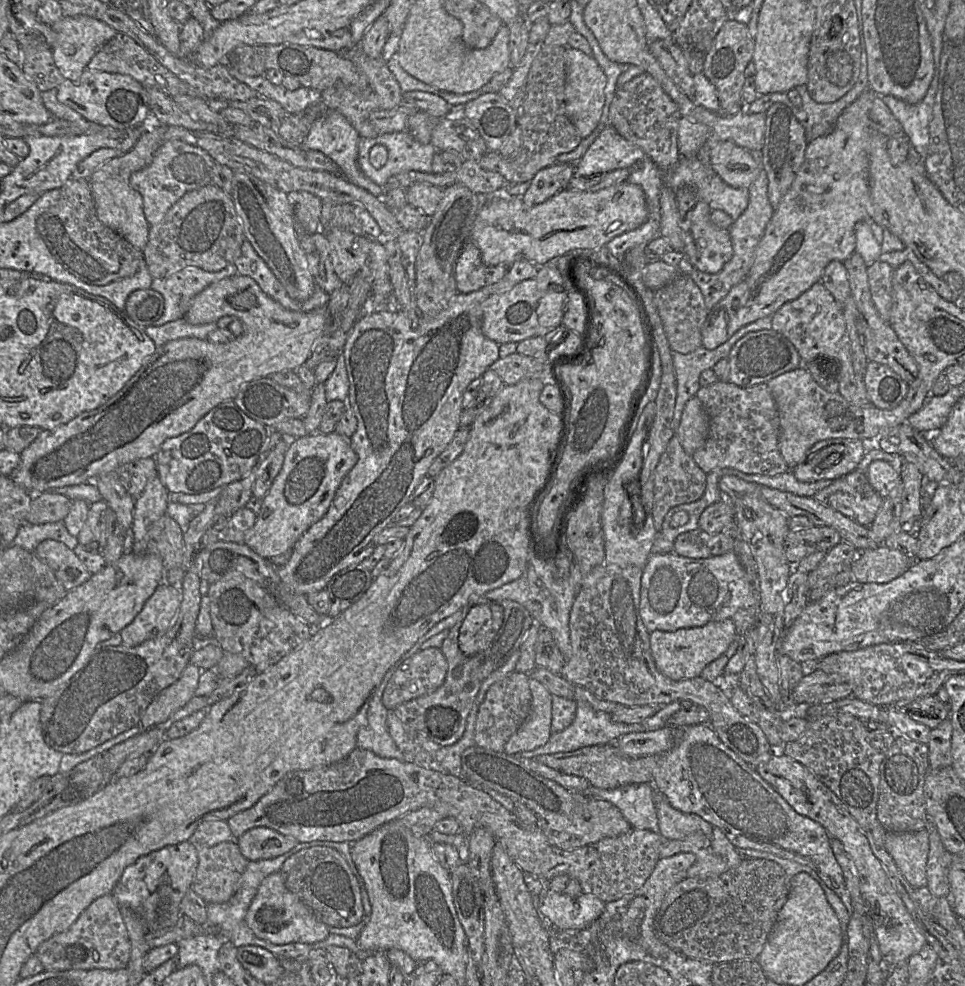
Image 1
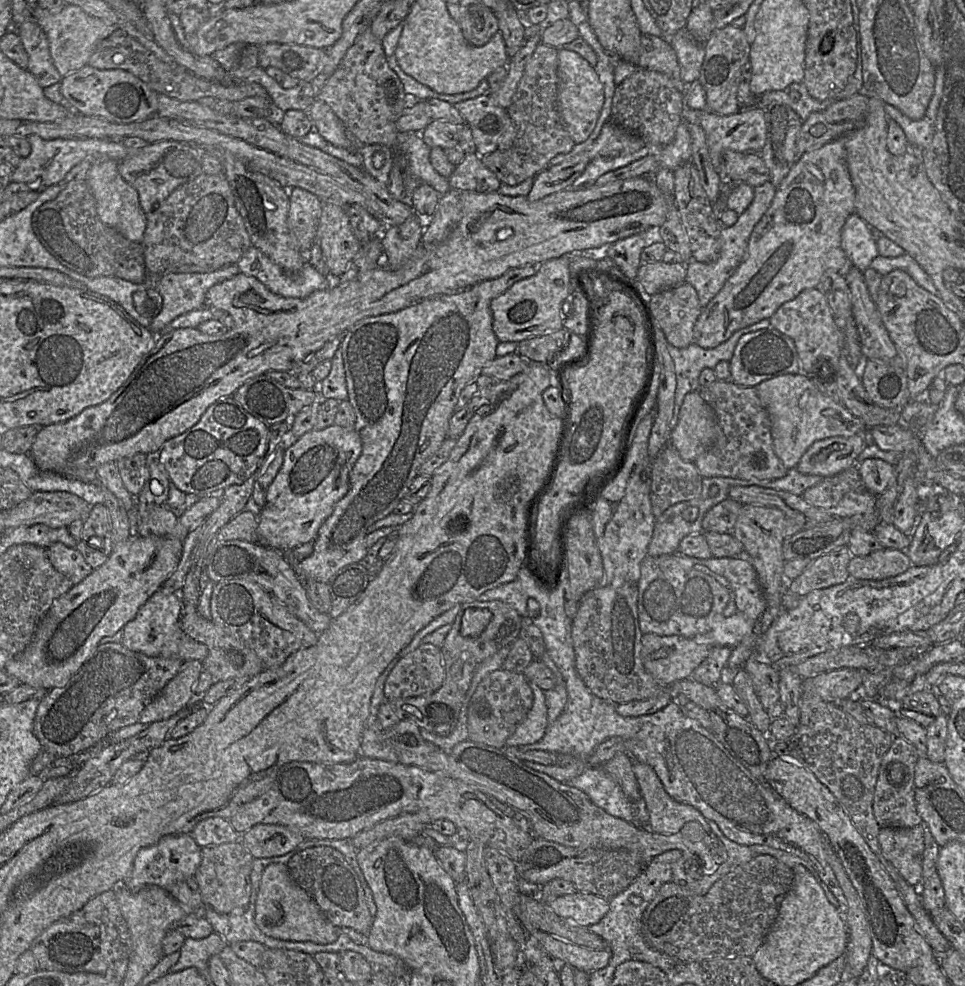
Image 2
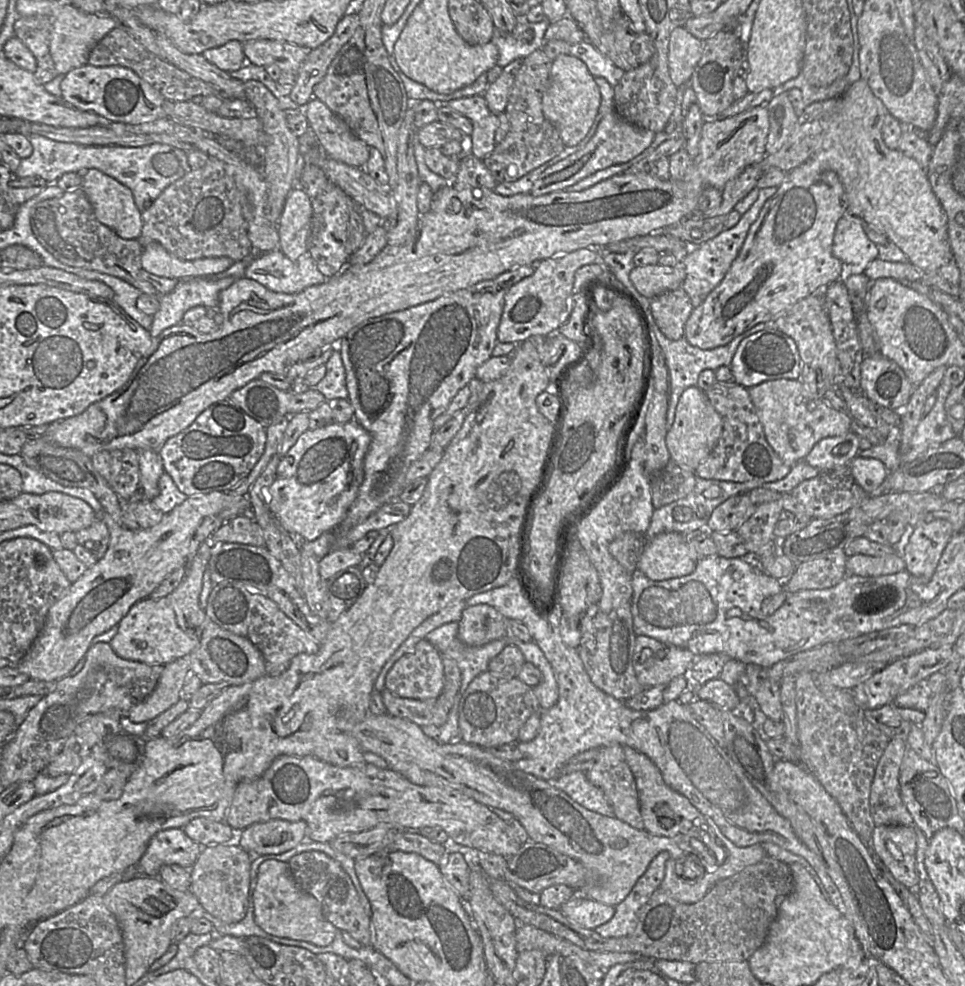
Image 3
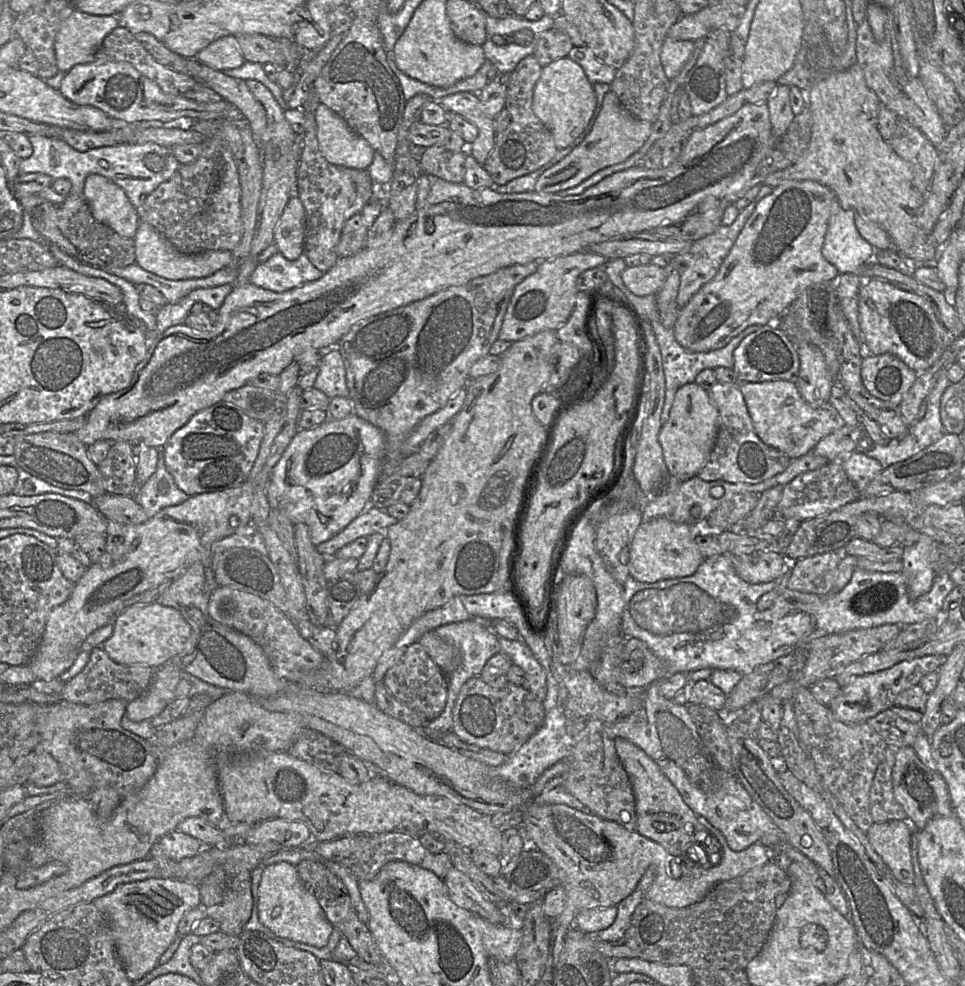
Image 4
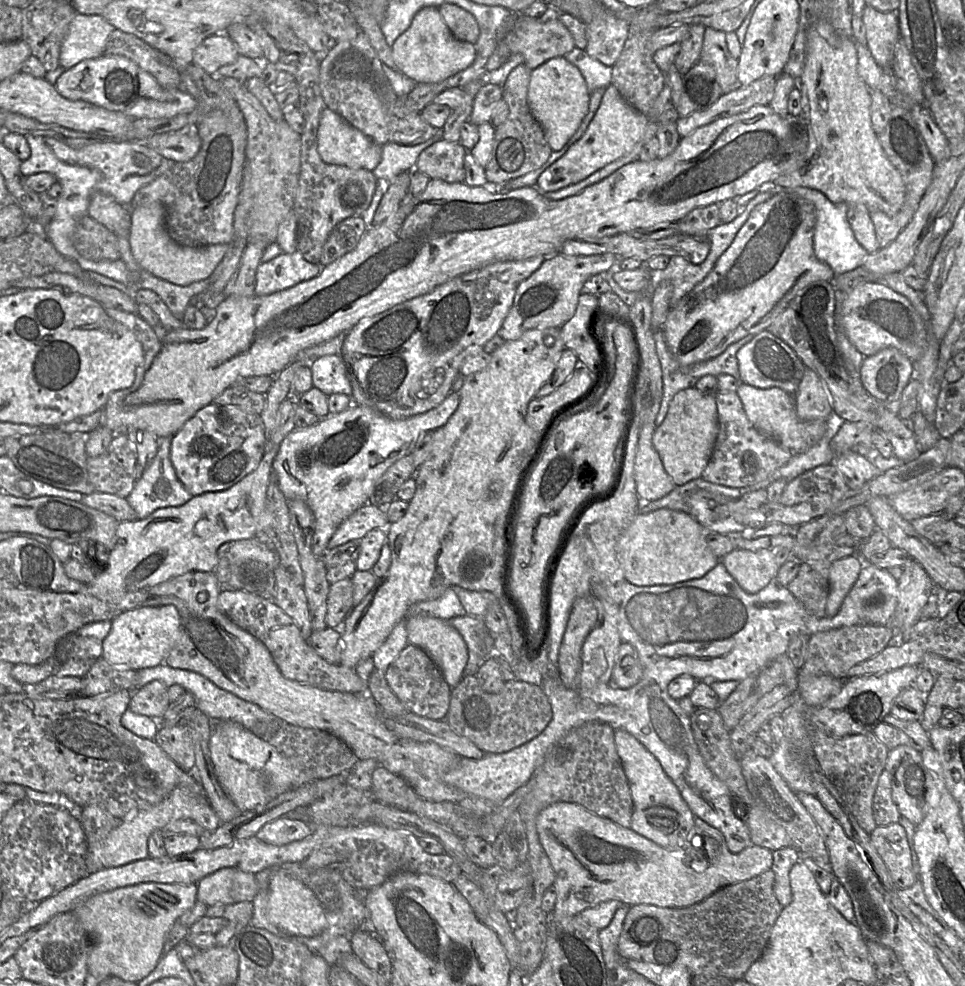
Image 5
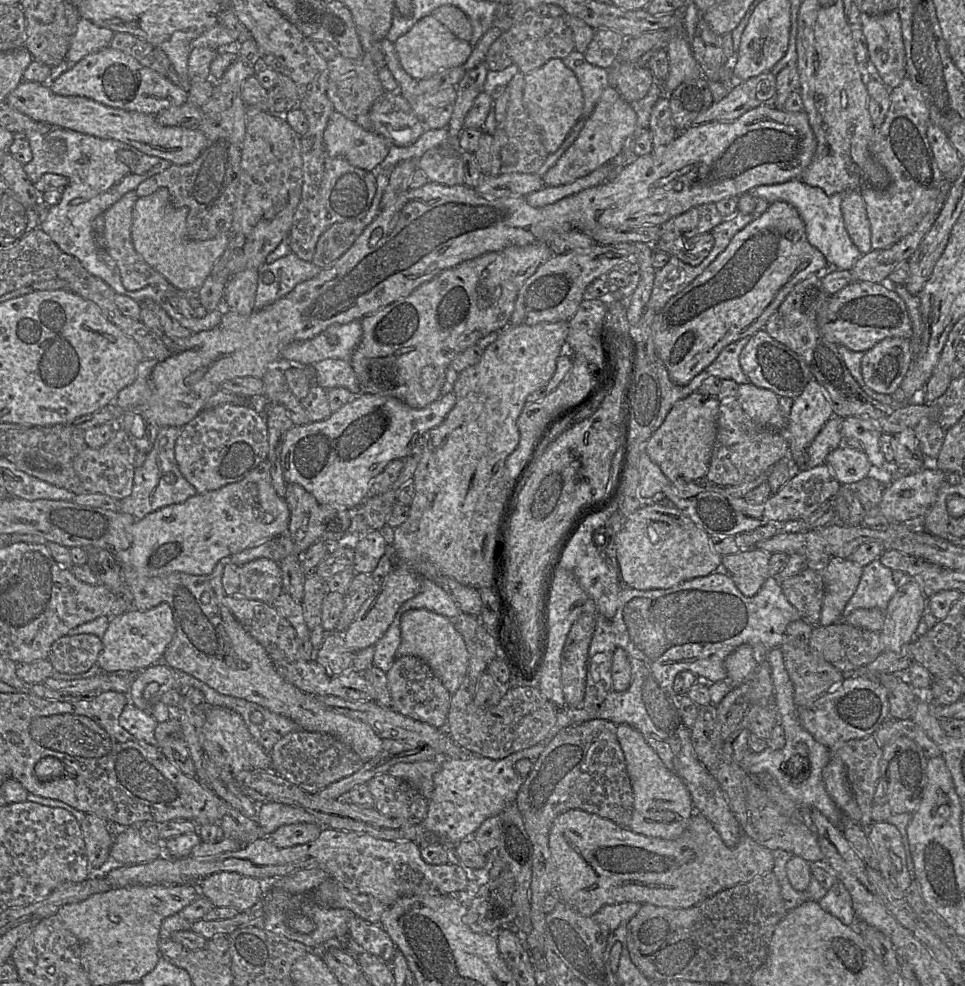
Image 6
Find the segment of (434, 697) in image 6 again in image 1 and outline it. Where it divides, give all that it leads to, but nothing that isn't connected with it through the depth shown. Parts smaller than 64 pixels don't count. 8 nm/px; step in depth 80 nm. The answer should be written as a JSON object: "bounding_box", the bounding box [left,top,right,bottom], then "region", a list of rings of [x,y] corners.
{"bounding_box":[383,648,447,710],"region":[[[440,648],[420,649],[390,678],[383,693],[385,708],[394,710],[399,704],[433,692],[443,684],[446,673],[447,661]]]}

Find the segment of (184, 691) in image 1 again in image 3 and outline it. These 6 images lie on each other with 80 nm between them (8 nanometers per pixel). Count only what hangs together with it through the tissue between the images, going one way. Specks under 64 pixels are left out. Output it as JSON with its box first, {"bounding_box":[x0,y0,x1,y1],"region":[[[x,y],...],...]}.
{"bounding_box":[127,656,190,723],"region":[[[189,656],[165,664],[154,690],[143,701],[134,705],[127,717],[134,723],[149,722],[169,709],[181,699],[183,685],[190,674]]]}

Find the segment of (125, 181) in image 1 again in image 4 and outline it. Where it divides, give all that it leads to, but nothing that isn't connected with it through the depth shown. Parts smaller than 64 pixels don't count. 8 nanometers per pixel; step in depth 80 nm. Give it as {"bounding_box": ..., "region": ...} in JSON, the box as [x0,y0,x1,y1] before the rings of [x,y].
{"bounding_box":[83,174,140,237],"region":[[[90,174],[85,180],[83,196],[98,222],[122,237],[135,237],[140,217],[122,188],[102,175]]]}

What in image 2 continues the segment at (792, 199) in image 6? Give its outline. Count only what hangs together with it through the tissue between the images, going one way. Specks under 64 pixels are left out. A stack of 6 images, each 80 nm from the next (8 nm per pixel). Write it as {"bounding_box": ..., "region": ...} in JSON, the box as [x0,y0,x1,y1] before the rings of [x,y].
{"bounding_box":[841,214,879,272],"region":[[[851,214],[841,231],[841,247],[853,266],[864,272],[879,253],[869,225],[857,214]]]}

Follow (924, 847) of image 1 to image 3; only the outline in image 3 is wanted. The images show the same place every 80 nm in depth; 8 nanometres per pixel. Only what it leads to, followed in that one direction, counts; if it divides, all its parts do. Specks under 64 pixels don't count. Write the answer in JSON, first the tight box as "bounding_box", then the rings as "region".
{"bounding_box":[872,826,919,889],"region":[[[875,826],[872,843],[876,853],[894,878],[905,887],[915,889],[919,883],[916,871],[915,826]]]}

